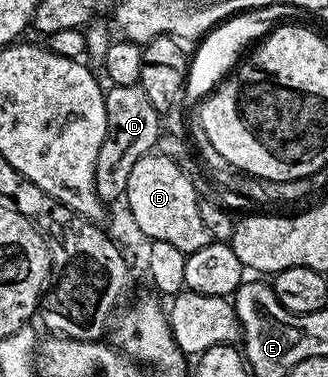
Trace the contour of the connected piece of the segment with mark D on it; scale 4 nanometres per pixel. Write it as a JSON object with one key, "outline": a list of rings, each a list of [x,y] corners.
{"outline":[[[111,86],[105,94],[105,112],[107,113],[107,135],[101,144],[101,152],[97,152],[97,168],[95,169],[95,191],[104,204],[111,204],[124,197],[129,188],[129,172],[133,172],[133,164],[147,154],[152,153],[159,145],[159,118],[161,112],[153,108],[149,96],[145,96],[142,86]]]}

